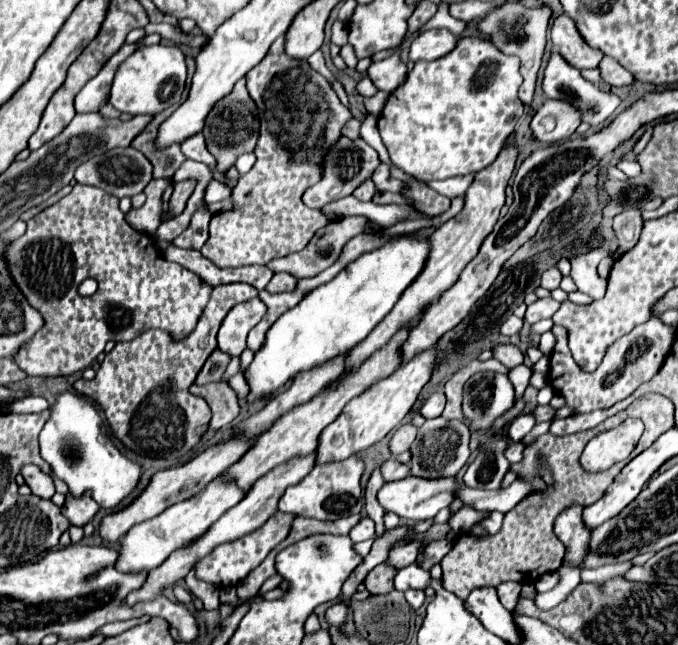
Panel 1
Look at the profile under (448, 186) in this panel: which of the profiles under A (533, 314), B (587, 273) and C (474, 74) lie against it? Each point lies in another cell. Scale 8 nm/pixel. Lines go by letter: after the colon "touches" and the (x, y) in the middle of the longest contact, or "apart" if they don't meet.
A: apart
B: apart
C: touches (450, 177)

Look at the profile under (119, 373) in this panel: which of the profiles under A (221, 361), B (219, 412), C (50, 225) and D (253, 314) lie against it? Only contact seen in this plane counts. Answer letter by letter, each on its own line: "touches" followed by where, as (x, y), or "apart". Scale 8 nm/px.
A: touches (204, 363)
B: touches (204, 402)
C: touches (168, 331)
D: touches (227, 314)

